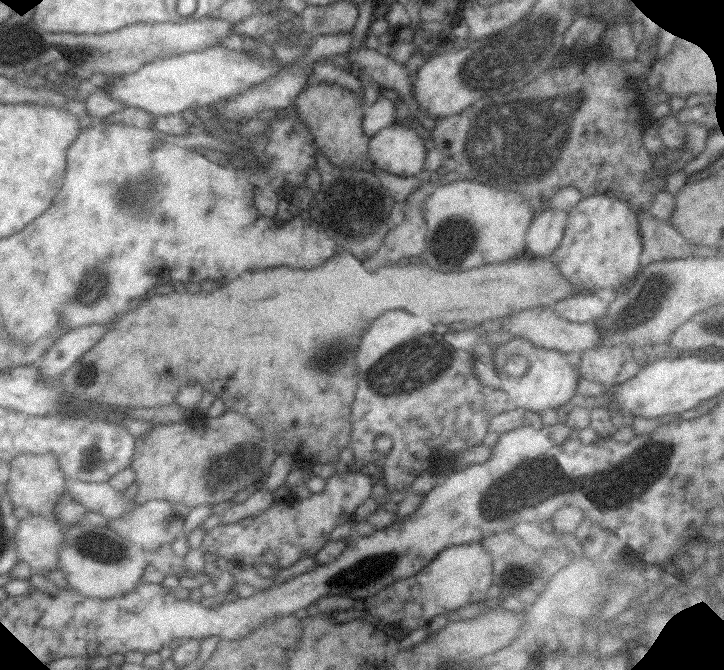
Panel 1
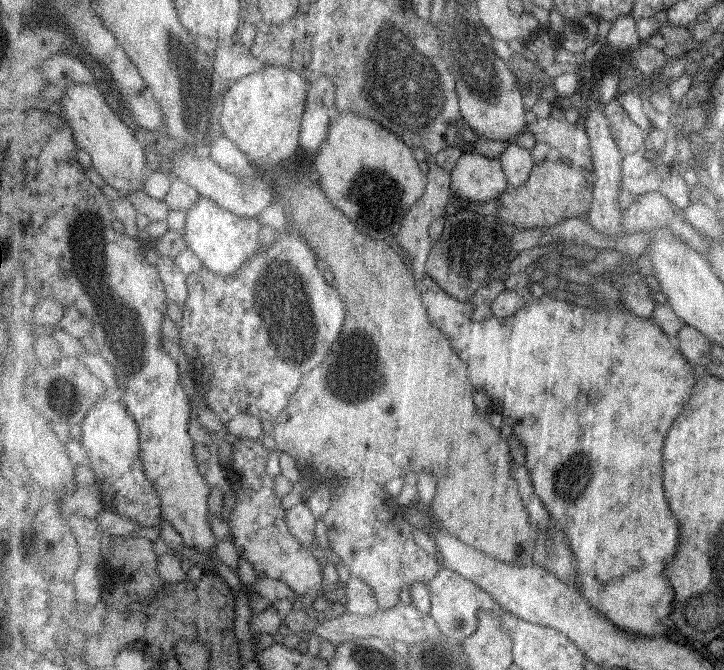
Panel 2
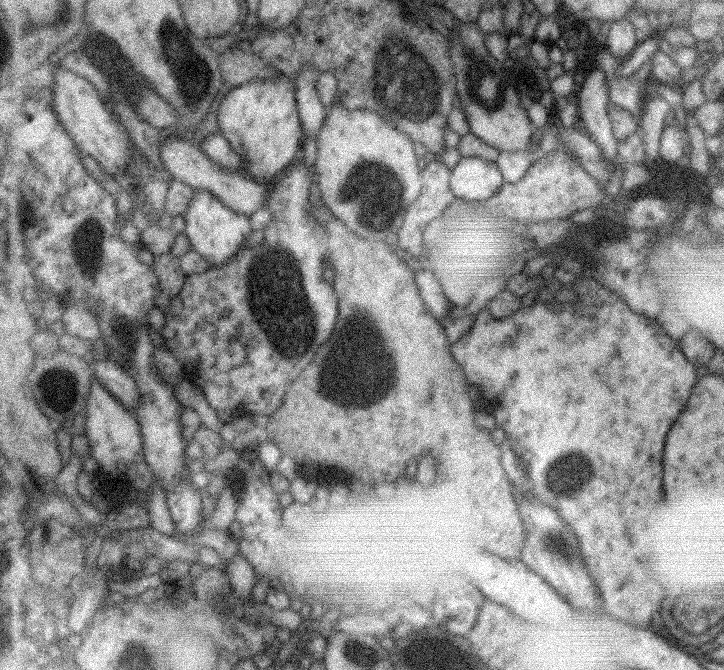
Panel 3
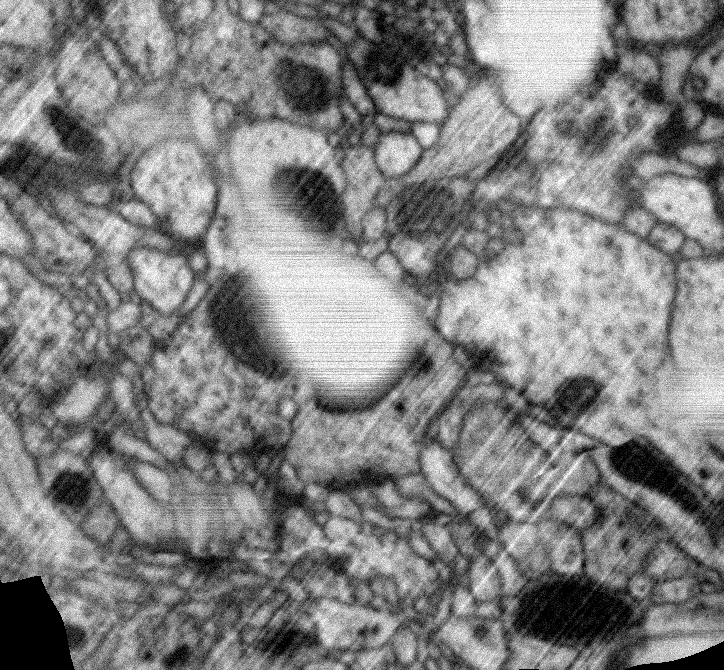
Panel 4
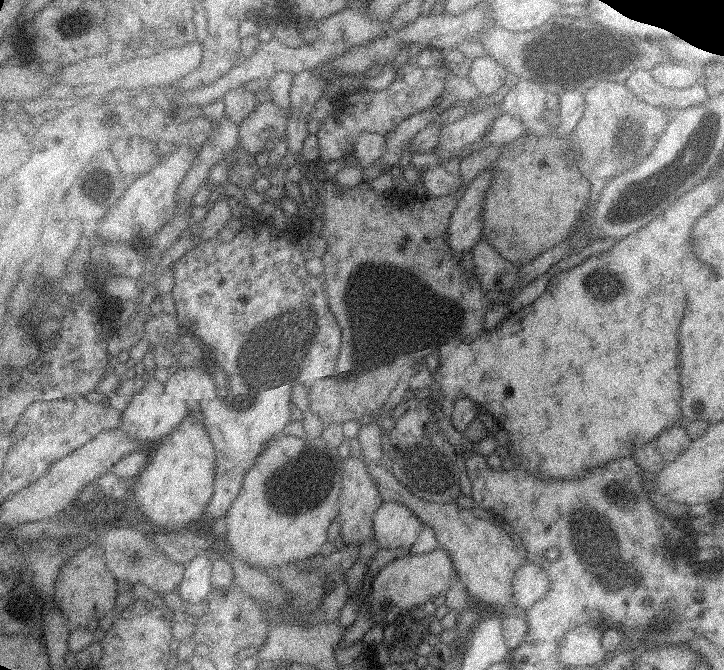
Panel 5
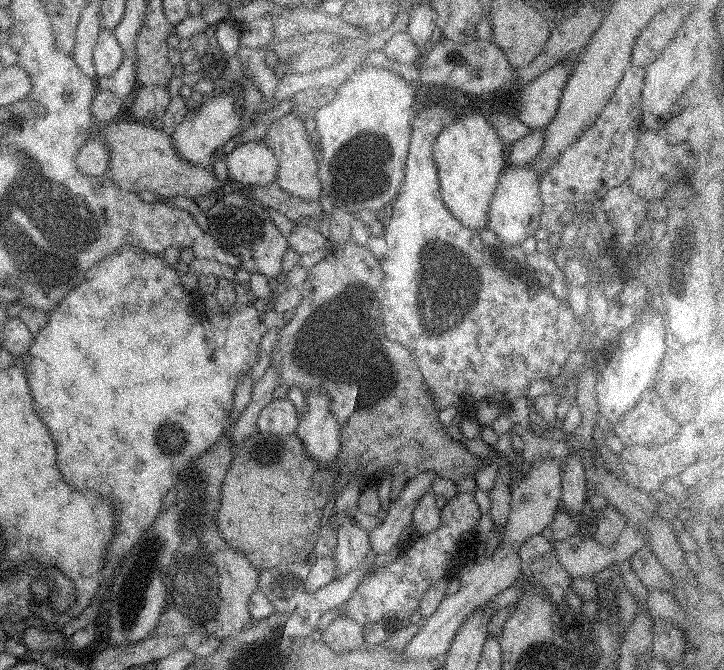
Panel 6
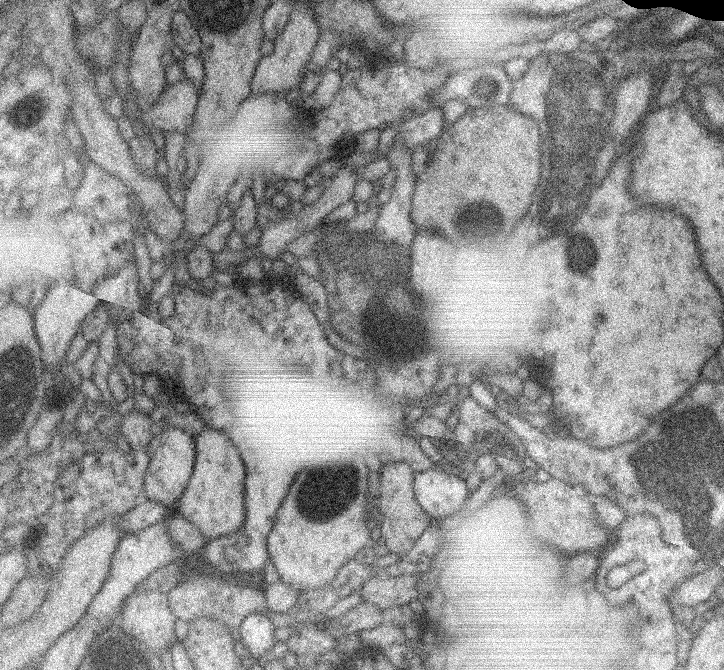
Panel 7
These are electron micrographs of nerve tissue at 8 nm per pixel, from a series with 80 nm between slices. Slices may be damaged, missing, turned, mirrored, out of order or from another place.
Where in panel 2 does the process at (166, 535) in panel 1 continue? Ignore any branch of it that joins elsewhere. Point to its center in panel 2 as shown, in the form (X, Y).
(362, 601)

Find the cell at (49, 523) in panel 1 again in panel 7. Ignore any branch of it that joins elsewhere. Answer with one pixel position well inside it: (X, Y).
(403, 3)

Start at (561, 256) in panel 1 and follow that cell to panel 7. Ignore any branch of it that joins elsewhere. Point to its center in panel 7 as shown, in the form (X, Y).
(216, 500)

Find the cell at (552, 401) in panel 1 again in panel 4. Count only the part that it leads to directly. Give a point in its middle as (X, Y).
(164, 278)

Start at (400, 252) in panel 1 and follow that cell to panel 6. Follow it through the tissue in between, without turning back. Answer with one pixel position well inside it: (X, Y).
(295, 174)

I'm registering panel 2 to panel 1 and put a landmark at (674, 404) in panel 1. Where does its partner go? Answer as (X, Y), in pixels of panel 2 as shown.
(104, 170)

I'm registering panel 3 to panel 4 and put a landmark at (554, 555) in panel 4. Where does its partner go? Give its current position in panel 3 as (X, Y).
(449, 605)

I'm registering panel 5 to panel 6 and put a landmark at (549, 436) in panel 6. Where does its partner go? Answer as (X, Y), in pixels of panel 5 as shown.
(228, 184)

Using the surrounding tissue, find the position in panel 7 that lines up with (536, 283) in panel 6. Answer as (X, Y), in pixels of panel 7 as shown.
(160, 374)

